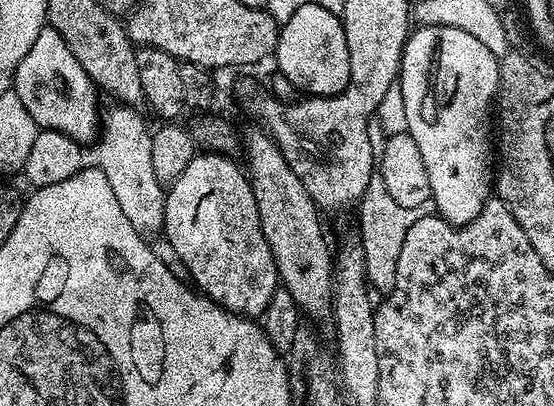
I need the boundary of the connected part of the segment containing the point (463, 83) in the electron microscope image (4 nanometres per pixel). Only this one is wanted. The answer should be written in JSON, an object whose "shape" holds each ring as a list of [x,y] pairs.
{"shape":[[[421,25],[405,40],[405,50],[401,53],[399,86],[403,93],[405,131],[415,141],[415,145],[419,145],[419,154],[423,157],[423,165],[427,167],[427,181],[429,182],[432,206],[437,206],[435,211],[440,218],[445,219],[455,227],[462,227],[463,224],[470,223],[480,213],[485,200],[490,198],[491,195],[491,171],[489,175],[489,107],[491,111],[497,97],[497,89],[501,86],[501,68],[498,56],[491,53],[488,43],[471,37],[471,33],[463,33],[463,29]]]}

